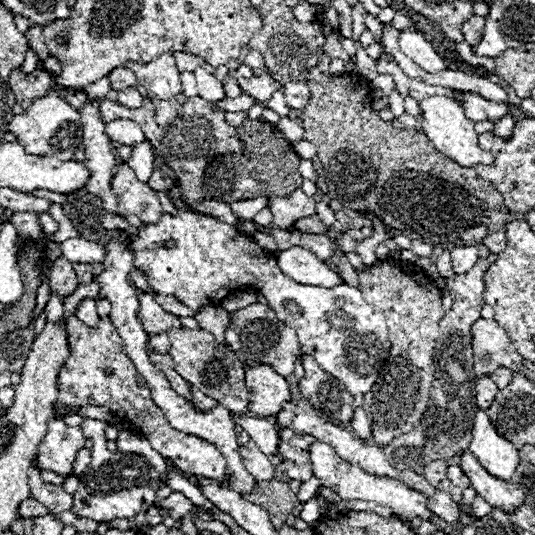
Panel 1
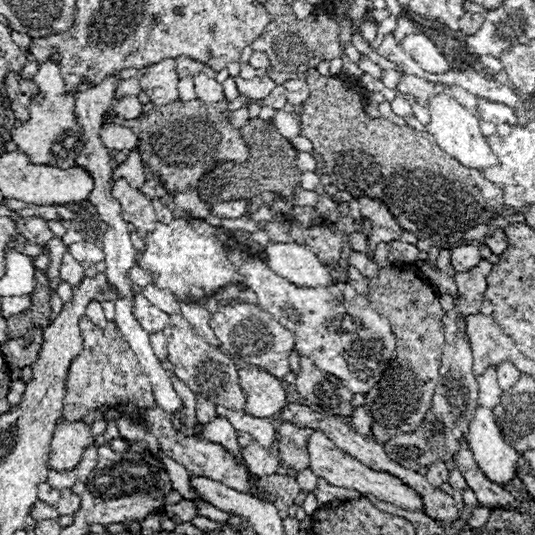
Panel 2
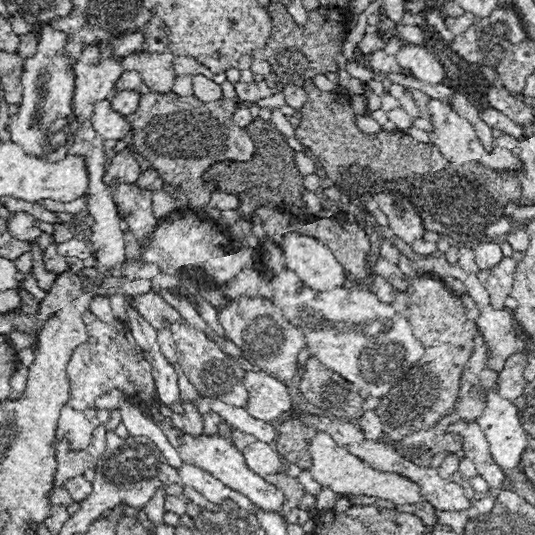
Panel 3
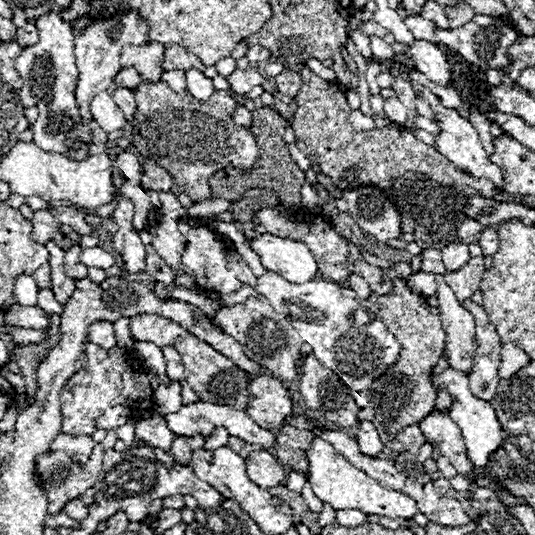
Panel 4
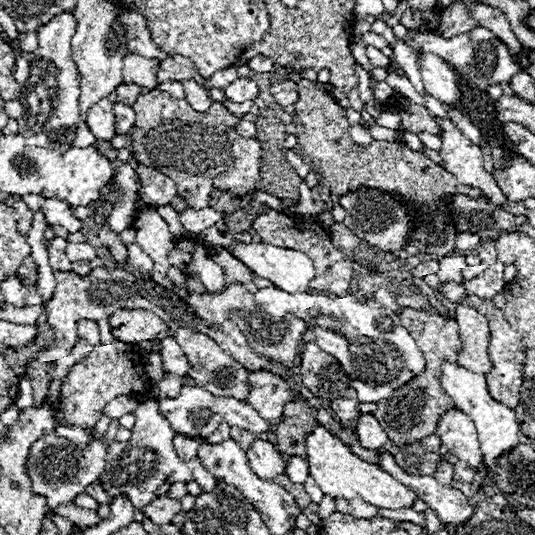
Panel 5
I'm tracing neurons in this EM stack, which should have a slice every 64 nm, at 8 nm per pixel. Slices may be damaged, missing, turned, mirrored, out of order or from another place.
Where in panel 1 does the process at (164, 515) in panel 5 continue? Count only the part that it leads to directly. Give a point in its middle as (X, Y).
(176, 505)

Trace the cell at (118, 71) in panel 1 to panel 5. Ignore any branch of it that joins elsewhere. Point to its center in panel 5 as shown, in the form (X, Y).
(127, 92)

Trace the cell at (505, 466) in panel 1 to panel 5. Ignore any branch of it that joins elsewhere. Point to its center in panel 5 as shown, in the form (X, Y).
(498, 428)

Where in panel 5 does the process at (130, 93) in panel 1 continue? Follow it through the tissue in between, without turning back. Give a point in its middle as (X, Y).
(125, 115)

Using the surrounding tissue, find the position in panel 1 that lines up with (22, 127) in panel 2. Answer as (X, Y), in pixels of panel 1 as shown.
(24, 114)

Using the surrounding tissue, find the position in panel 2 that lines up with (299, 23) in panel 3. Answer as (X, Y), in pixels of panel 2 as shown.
(302, 12)

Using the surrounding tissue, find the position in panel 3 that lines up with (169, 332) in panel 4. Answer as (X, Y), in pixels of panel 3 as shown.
(165, 317)

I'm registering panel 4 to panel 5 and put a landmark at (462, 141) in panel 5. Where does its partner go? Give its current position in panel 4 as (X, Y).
(464, 132)

